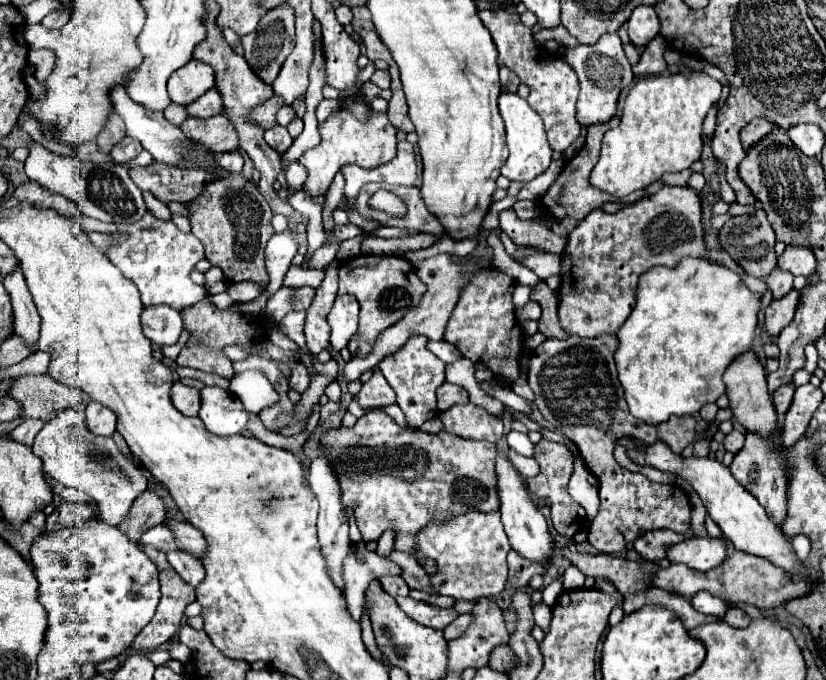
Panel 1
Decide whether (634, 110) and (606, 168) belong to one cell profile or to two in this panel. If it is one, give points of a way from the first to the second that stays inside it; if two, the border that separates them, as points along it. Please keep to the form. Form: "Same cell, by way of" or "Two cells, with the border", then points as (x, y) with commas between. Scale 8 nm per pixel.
Same cell, by way of (609, 161)

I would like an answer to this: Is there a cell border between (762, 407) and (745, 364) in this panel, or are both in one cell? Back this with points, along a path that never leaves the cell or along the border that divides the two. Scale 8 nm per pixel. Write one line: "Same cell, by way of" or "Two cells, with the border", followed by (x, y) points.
Same cell, by way of (754, 386)

